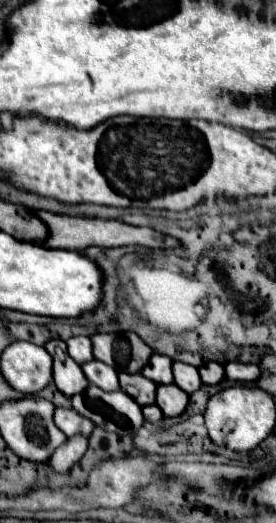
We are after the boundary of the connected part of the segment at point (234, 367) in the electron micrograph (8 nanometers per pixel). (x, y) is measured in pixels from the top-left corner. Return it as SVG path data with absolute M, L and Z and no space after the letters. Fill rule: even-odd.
M226 363L226 377L232 381L242 381L242 383L252 383L260 377L260 367L254 363Z

